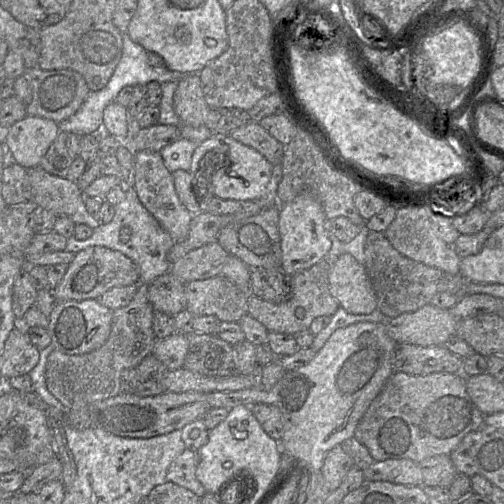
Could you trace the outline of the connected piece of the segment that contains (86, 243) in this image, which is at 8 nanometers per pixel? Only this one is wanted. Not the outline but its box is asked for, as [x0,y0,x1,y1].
[66,182,175,285]

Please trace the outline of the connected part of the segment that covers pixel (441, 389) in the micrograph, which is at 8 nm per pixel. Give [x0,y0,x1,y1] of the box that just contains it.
[354,372,484,463]

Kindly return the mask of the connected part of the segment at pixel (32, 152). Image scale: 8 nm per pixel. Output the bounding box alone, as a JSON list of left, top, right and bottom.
[4,115,59,169]

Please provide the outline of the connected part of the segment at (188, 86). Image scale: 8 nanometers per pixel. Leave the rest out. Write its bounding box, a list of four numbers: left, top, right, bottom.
[173,73,208,127]

